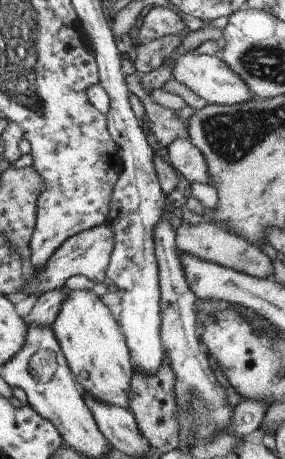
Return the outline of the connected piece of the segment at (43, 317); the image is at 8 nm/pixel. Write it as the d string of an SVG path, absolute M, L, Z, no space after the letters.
M63 287L62 289L47 291L41 296L37 296L28 314L22 318L27 328L28 324L34 324L34 326L51 326L52 322L56 320L56 316L58 316L60 304L66 298L65 295L67 292L68 289Z

